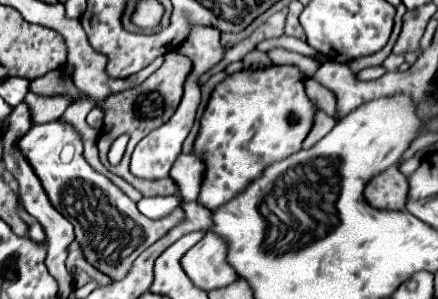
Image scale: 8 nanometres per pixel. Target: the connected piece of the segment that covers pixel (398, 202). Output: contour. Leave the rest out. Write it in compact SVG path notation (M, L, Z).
M390 166L366 184L364 198L380 210L404 210L408 202L408 180L398 166Z

